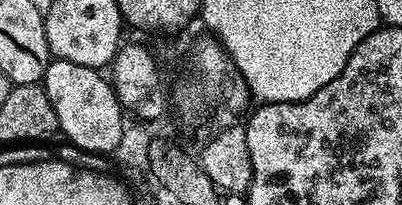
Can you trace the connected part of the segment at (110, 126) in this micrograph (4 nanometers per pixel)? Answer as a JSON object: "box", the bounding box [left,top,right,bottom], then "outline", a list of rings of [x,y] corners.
{"box":[42,59,124,155],"outline":[[[52,59],[49,60],[48,70],[44,72],[42,84],[46,95],[50,95],[50,103],[54,103],[54,115],[58,115],[58,123],[60,124],[59,132],[65,133],[63,136],[69,142],[90,153],[103,155],[114,153],[122,136],[124,113],[116,98],[116,92],[112,90],[111,80],[101,70],[82,67],[82,63]]]}

